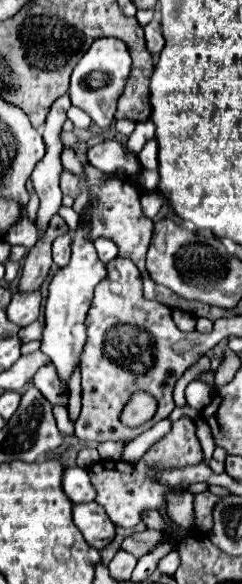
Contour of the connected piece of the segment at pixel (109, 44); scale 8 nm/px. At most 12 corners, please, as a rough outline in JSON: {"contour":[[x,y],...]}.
{"contour":[[95,40],[71,74],[69,96],[99,128],[113,122],[131,56]]}

